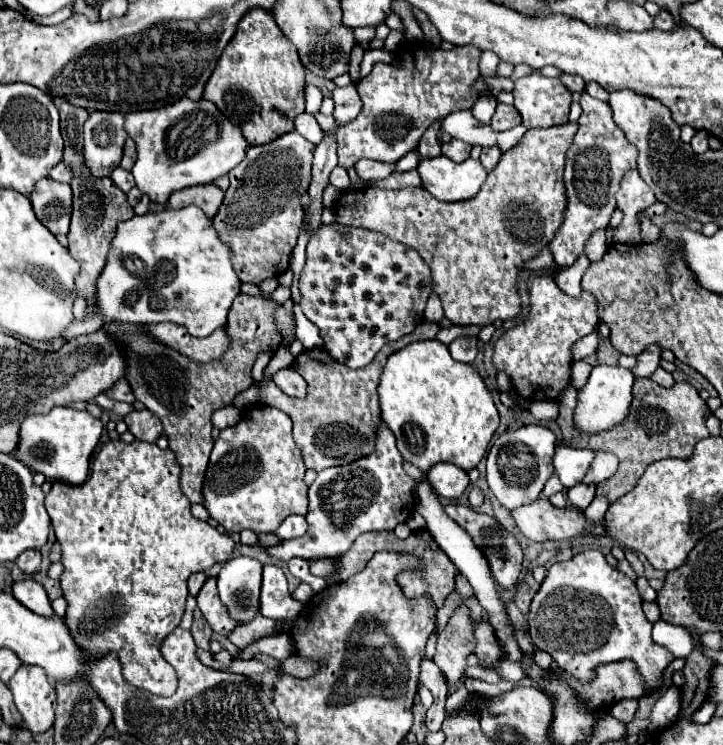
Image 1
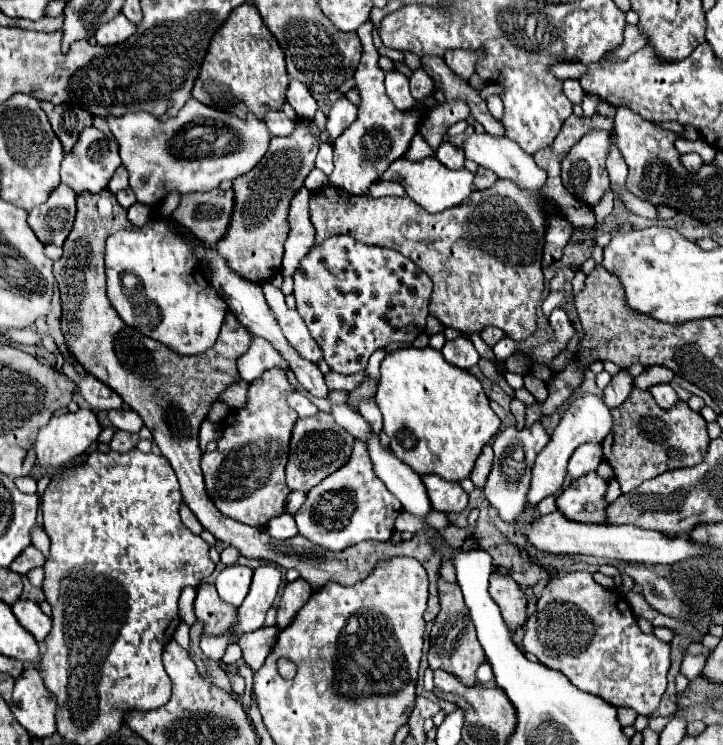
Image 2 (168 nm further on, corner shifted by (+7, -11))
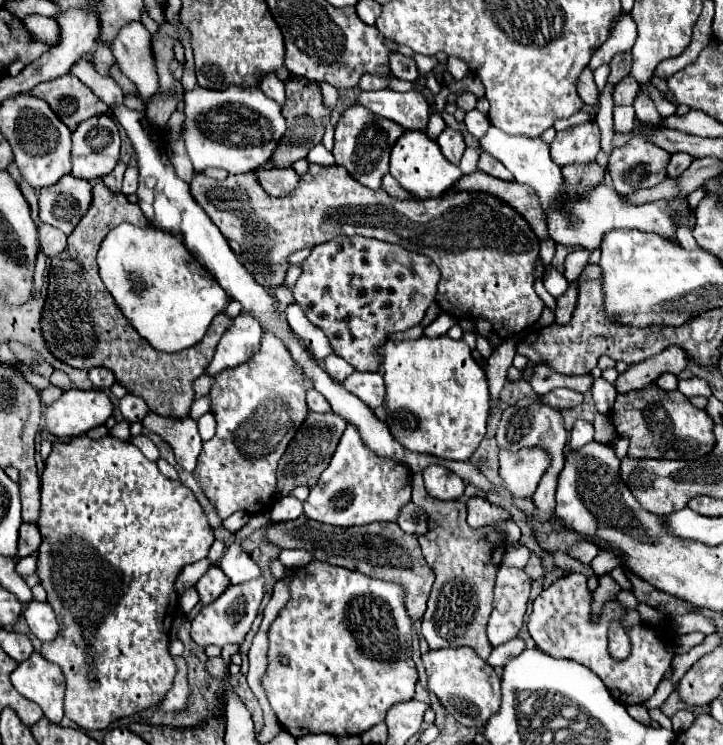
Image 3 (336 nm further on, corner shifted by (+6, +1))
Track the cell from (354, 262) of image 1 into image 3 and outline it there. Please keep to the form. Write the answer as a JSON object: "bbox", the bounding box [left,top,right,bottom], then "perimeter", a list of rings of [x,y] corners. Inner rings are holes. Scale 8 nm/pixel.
{"bbox":[292,236,440,372],"perimeter":[[[336,236],[330,242],[318,244],[302,262],[302,274],[296,280],[292,294],[306,318],[324,330],[340,358],[344,358],[358,372],[378,372],[382,368],[382,354],[376,354],[376,350],[382,352],[390,334],[420,324],[426,308],[434,302],[438,280],[440,270],[436,264],[418,252],[410,252],[398,244],[388,244],[376,238]]]}

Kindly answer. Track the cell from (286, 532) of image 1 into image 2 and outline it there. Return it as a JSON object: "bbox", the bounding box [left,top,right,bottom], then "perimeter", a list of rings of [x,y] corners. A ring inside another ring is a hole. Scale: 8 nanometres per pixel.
{"bbox":[267,516,297,538],"perimeter":[[[279,516],[267,524],[267,532],[273,538],[293,538],[297,536],[297,524],[293,516]]]}

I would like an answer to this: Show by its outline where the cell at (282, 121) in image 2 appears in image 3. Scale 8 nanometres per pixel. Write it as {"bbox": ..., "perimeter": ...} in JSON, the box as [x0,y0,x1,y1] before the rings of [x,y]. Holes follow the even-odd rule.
{"bbox":[260,72,286,104],"perimeter":[[[268,72],[266,76],[262,76],[262,80],[260,80],[260,90],[262,90],[266,96],[270,96],[272,100],[276,100],[278,104],[284,104],[284,102],[286,102],[284,82],[278,80],[276,74],[270,74],[270,72]]]}

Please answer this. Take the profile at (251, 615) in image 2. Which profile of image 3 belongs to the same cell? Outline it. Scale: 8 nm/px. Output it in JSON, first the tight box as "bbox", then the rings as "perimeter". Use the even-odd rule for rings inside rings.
{"bbox":[190,576,264,648],"perimeter":[[[258,576],[250,582],[228,586],[218,600],[214,600],[208,606],[202,606],[202,610],[196,614],[196,618],[192,620],[190,638],[202,648],[206,648],[210,644],[214,644],[214,646],[242,644],[252,622],[254,622],[254,618],[256,618],[262,596],[264,596],[264,578],[262,576]]]}

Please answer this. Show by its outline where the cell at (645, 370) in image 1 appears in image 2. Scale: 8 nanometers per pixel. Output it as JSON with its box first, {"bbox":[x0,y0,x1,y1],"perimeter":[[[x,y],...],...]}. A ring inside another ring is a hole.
{"bbox":[605,370,635,408],"perimeter":[[[621,370],[617,376],[613,376],[609,386],[605,388],[605,402],[611,408],[617,408],[631,394],[633,380],[635,380],[635,376],[631,376],[629,370]]]}

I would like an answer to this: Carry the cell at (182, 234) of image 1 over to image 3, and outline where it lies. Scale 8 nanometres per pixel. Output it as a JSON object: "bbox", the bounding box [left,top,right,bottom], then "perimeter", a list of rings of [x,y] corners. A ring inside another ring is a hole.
{"bbox":[98,224,232,352],"perimeter":[[[120,224],[110,230],[98,252],[98,274],[106,290],[112,292],[114,304],[118,304],[120,312],[130,320],[132,328],[160,352],[180,352],[198,344],[204,338],[212,318],[232,302],[210,272],[194,260],[180,236],[170,236],[170,232],[162,232],[154,226],[138,228],[132,224]]]}

